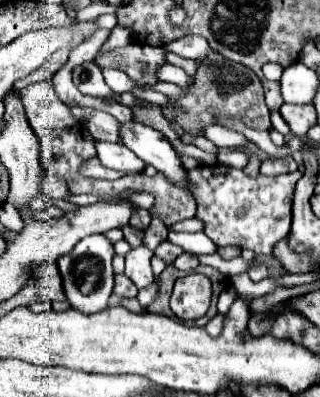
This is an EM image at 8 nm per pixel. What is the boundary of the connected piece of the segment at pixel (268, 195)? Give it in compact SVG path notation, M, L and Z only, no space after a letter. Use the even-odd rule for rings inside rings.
M215 164L215 166L197 166L193 170L187 172L187 178L189 178L189 186L191 186L191 194L195 196L197 200L197 220L201 220L205 224L205 234L221 248L221 246L239 246L241 250L253 250L255 254L271 254L273 246L285 238L289 234L289 228L291 228L291 204L293 204L293 190L295 190L295 184L297 180L301 178L301 172L287 172L287 174L279 174L279 176L265 176L265 174L257 174L255 178L253 176L247 176L245 170L239 170L239 168L229 168L229 166L223 166L223 164Z

